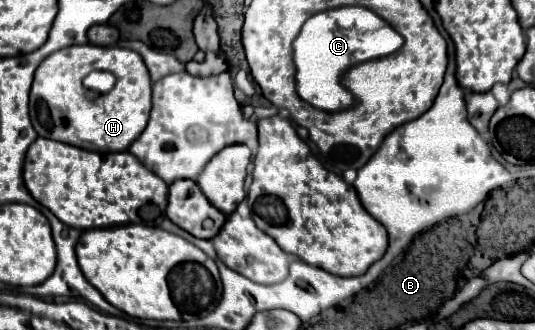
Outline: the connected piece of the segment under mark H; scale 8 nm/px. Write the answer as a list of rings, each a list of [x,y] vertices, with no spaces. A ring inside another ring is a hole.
[[[76,45],[64,47],[46,57],[36,69],[30,91],[30,119],[40,137],[62,141],[74,147],[86,147],[96,153],[126,151],[144,131],[150,115],[150,77],[142,57],[122,47]],[[92,71],[110,71],[116,77],[112,91],[88,99],[82,79]]]

